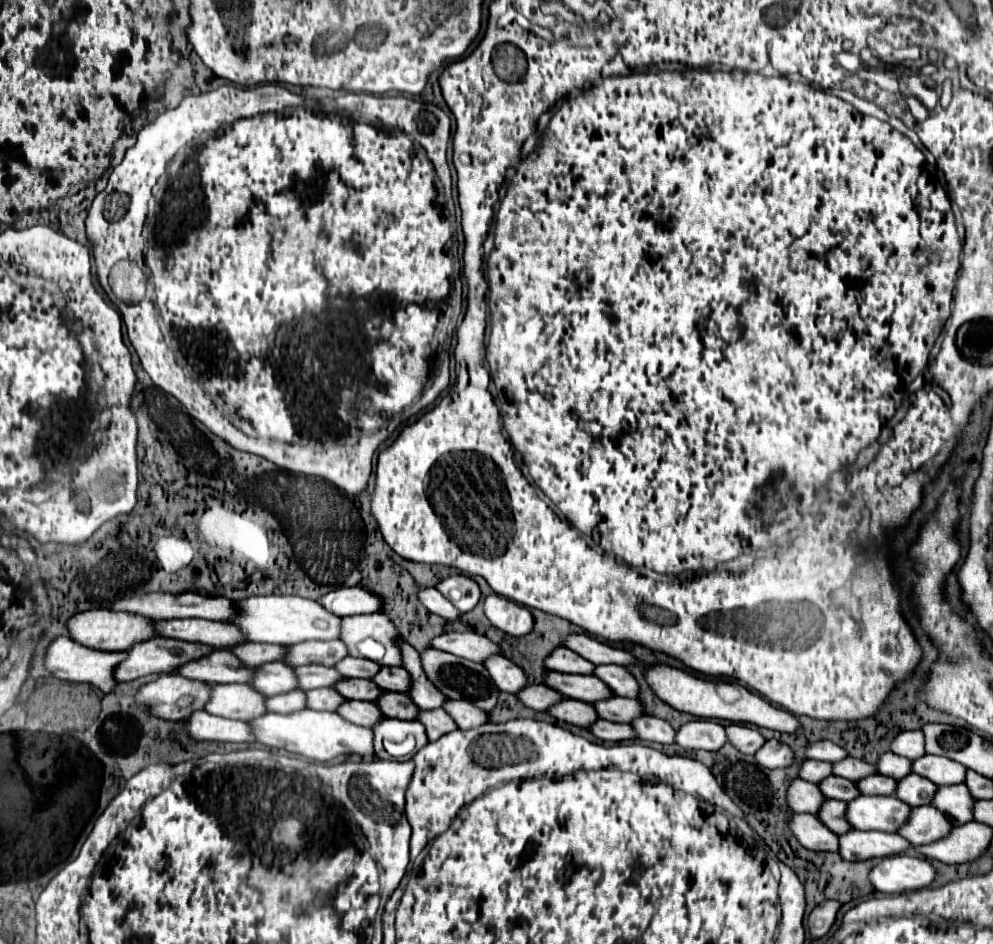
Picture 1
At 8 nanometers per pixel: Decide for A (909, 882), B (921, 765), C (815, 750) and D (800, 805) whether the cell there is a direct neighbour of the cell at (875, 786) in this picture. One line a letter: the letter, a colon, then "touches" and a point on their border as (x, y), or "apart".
A: apart
B: apart
C: apart
D: apart

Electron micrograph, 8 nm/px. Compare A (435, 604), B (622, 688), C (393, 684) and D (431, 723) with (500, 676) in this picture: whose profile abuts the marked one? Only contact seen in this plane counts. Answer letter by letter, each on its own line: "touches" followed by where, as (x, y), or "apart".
A: apart
B: apart
C: apart
D: apart

